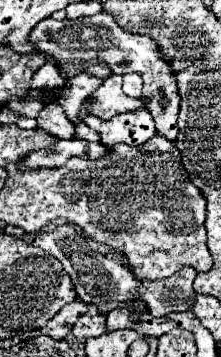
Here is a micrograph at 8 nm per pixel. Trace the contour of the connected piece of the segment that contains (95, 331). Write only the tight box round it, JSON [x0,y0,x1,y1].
[72,305,106,341]

